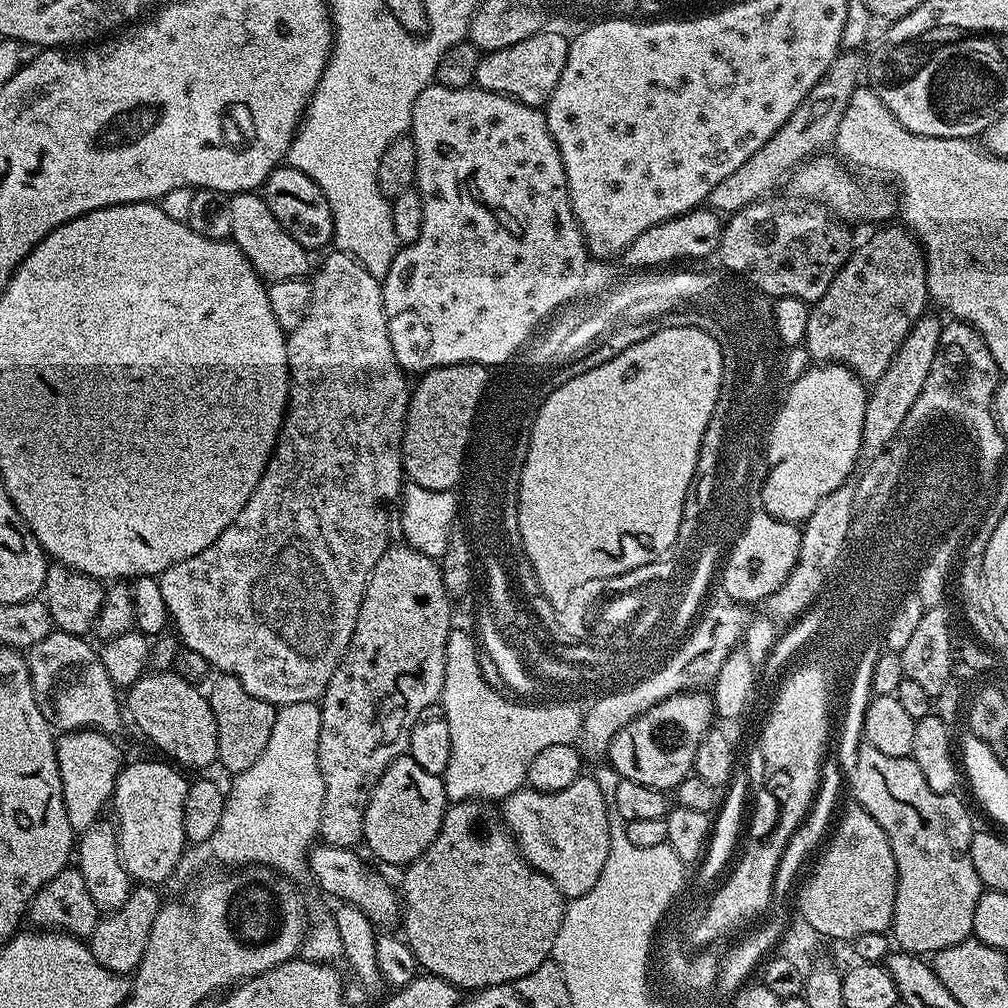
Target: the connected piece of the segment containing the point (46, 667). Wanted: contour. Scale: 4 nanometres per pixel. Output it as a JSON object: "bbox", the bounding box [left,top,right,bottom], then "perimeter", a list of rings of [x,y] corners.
{"bbox":[26,630,122,734],"perimeter":[[[53,630],[42,642],[34,642],[34,646],[26,649],[26,659],[30,670],[30,682],[34,690],[34,698],[48,719],[53,729],[61,733],[73,732],[76,729],[96,729],[107,734],[116,734],[120,728],[120,712],[122,716],[122,700],[118,695],[116,683],[106,674],[106,666],[102,666],[100,653],[91,648],[80,634],[66,634]]]}

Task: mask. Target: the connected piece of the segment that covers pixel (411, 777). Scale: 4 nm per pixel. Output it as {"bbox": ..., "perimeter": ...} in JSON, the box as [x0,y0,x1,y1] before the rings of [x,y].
{"bbox":[363,755,449,865],"perimeter":[[[402,755],[386,766],[370,794],[363,843],[368,844],[369,850],[384,864],[410,865],[421,856],[426,846],[430,846],[430,842],[434,842],[434,838],[438,838],[449,807],[443,779],[422,770],[412,756]]]}

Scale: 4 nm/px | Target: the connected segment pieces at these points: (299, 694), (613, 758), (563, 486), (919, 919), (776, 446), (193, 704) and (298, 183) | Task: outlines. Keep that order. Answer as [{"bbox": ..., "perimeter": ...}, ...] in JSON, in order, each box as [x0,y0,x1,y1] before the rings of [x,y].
[{"bbox":[158,250,410,706],"perimeter":[[[335,250],[328,254],[321,262],[320,269],[311,273],[312,301],[306,318],[298,322],[294,331],[287,333],[288,412],[284,416],[283,426],[280,427],[272,457],[268,459],[262,478],[258,478],[258,486],[254,486],[254,494],[250,494],[246,506],[242,506],[238,518],[234,518],[234,522],[230,522],[230,526],[226,526],[226,530],[218,534],[213,544],[202,550],[202,554],[194,554],[194,558],[186,558],[186,562],[170,566],[158,577],[162,602],[174,628],[176,624],[179,643],[185,649],[188,647],[194,655],[201,656],[206,663],[213,664],[217,673],[238,678],[238,682],[242,682],[242,686],[246,686],[246,691],[254,694],[254,698],[262,698],[262,702],[277,706],[294,702],[316,702],[324,695],[338,662],[350,646],[370,574],[374,574],[378,558],[382,558],[382,554],[390,546],[388,523],[391,520],[393,523],[394,505],[399,501],[406,483],[400,451],[410,399],[410,380],[404,369],[398,366],[398,358],[394,358],[394,346],[390,346],[390,330],[386,322],[381,281],[376,280],[374,274],[370,274],[370,270],[366,270],[353,256]]]},{"bbox":[607,691,713,790],"perimeter":[[[707,691],[680,692],[646,710],[619,732],[608,747],[607,763],[621,780],[675,790],[693,771],[702,738],[713,727],[712,697]]]},{"bbox":[517,328,723,610],"perimeter":[[[700,328],[664,329],[630,346],[630,350],[622,350],[618,358],[610,358],[610,362],[602,362],[602,366],[578,378],[571,378],[570,382],[558,386],[545,398],[540,413],[536,415],[532,441],[528,447],[526,462],[522,465],[517,510],[524,553],[532,564],[534,574],[537,575],[544,599],[550,601],[558,610],[564,610],[568,604],[568,595],[575,588],[583,589],[596,581],[609,582],[616,575],[626,574],[627,571],[646,566],[647,563],[654,563],[677,547],[679,526],[684,520],[684,499],[696,469],[700,443],[719,400],[722,382],[723,354],[718,342],[710,333]]]},{"bbox":[850,742,982,958],"perimeter":[[[867,742],[861,743],[850,778],[852,796],[856,799],[853,801],[866,809],[874,822],[878,822],[878,826],[882,826],[894,850],[896,897],[890,929],[891,939],[903,951],[921,958],[969,939],[974,926],[974,906],[978,906],[982,885],[978,870],[974,870],[974,862],[970,862],[970,842],[974,831],[972,816],[968,813],[967,806],[959,800],[959,795],[951,792],[938,794],[930,790],[930,786],[926,786],[926,778],[922,778],[922,770],[918,770],[918,762],[914,762],[911,756],[890,758],[890,754],[874,750],[874,746]]]},{"bbox":[761,363,869,525],"perimeter":[[[817,363],[787,385],[766,436],[768,465],[761,502],[771,516],[799,525],[814,514],[814,506],[826,494],[851,477],[852,467],[860,460],[862,418],[869,395],[865,381],[841,364]]]},{"bbox":[126,670,218,768],"perimeter":[[[176,670],[149,671],[139,676],[126,692],[126,712],[132,715],[140,732],[169,761],[188,768],[208,768],[217,763],[218,726],[208,705],[207,695],[199,692]]]},{"bbox":[262,166,334,249],"perimeter":[[[291,166],[274,169],[266,178],[262,189],[266,206],[270,206],[270,214],[282,222],[282,230],[294,238],[303,248],[327,249],[332,244],[334,235],[334,214],[330,210],[330,202],[326,202],[326,194],[302,170]]]}]

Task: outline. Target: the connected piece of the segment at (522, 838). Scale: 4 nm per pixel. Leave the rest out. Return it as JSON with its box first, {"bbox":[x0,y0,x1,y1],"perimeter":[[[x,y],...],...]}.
{"bbox":[502,774,610,898],"perimeter":[[[581,774],[566,790],[540,792],[525,786],[502,801],[504,827],[511,832],[529,866],[546,874],[565,898],[586,894],[598,882],[610,854],[609,811],[600,781],[588,774]]]}

